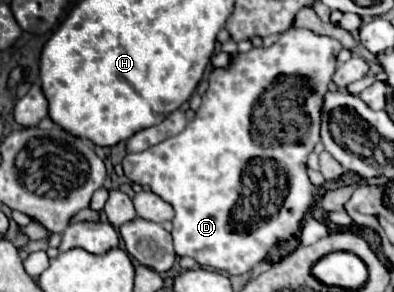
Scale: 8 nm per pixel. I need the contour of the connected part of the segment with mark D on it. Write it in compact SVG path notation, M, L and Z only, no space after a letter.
M292 29L292 31L282 33L282 37L268 49L258 47L258 49L250 49L248 53L238 53L238 55L234 55L234 65L230 69L212 69L212 73L208 77L210 87L202 95L202 105L182 133L168 137L166 141L162 141L160 145L154 145L152 149L146 149L142 153L128 153L124 157L124 161L122 161L124 175L138 185L148 185L158 197L162 197L164 201L168 201L174 207L176 215L172 219L172 225L174 225L172 237L174 237L174 249L176 249L178 257L188 255L202 267L214 267L218 271L226 271L228 275L242 275L242 273L248 273L256 263L264 261L268 257L270 249L278 241L292 237L300 229L302 217L308 211L308 207L312 205L312 195L316 191L316 187L308 181L308 175L306 175L306 157L308 157L308 153L312 153L314 145L320 141L320 105L322 105L324 93L328 91L332 73L336 69L336 57L338 57L340 49L342 49L340 41L336 41L332 37L320 37L308 29Z

